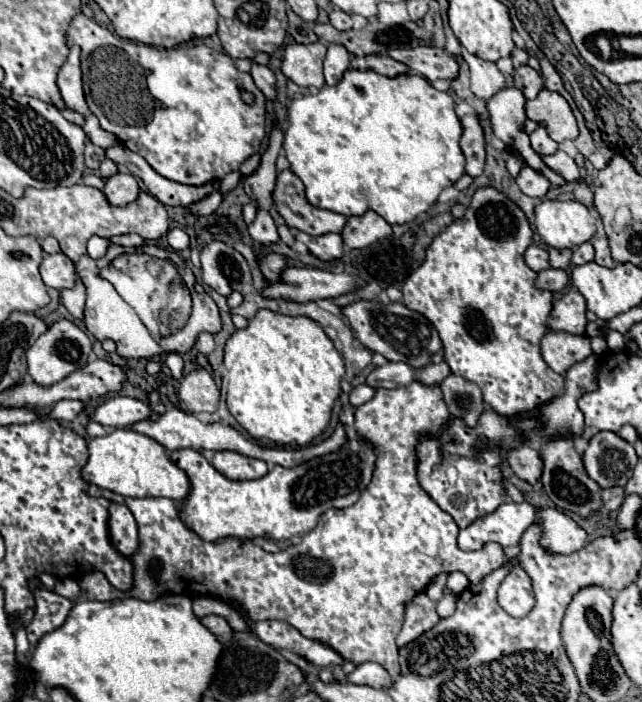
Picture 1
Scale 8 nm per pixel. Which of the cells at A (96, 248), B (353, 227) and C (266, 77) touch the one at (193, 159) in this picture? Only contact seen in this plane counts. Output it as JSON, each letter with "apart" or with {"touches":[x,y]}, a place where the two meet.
{"A":"apart","B":"apart","C":{"touches":[258,88]}}

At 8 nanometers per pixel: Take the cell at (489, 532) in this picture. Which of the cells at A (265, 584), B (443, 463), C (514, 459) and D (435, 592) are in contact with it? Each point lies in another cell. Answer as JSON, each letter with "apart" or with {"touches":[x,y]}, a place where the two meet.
{"A":{"touches":[475,550]},"B":{"touches":[483,513]},"C":"apart","D":"apart"}

